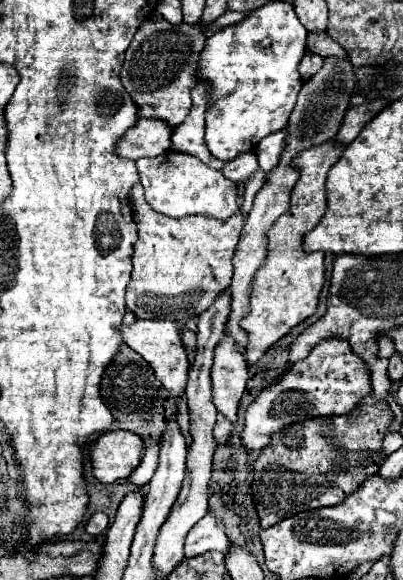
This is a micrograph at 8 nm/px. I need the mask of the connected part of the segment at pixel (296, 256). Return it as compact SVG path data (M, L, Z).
M335 139L315 145L311 149L301 151L293 157L291 167L299 171L299 179L291 189L291 203L287 213L283 213L273 229L269 229L269 245L267 245L267 261L257 271L249 315L241 321L241 327L249 331L249 345L247 345L247 363L257 363L263 353L285 333L289 333L297 323L307 319L317 311L317 301L321 287L325 283L325 267L323 267L323 253L305 253L303 251L303 235L309 233L325 215L327 201L325 201L325 179L327 171L333 165L335 157L343 153L343 145Z

